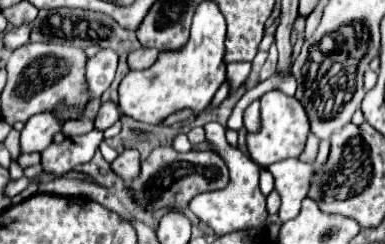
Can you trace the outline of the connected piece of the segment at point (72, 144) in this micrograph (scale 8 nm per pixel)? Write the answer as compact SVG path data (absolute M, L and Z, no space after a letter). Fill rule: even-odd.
M91 130L85 136L67 136L61 144L53 142L41 152L41 168L59 178L75 170L79 164L89 162L101 142L103 134L99 130Z

